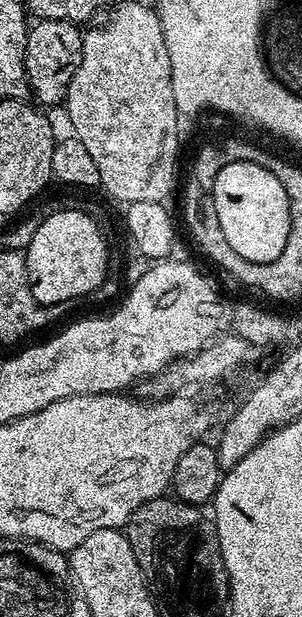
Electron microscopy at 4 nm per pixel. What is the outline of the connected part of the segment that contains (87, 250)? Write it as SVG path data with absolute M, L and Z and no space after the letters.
M64 208L61 212L52 212L41 224L37 223L32 230L32 237L26 246L24 258L28 267L28 285L39 304L57 306L67 300L80 300L91 292L96 292L108 276L108 244L92 216L79 212L76 208Z

